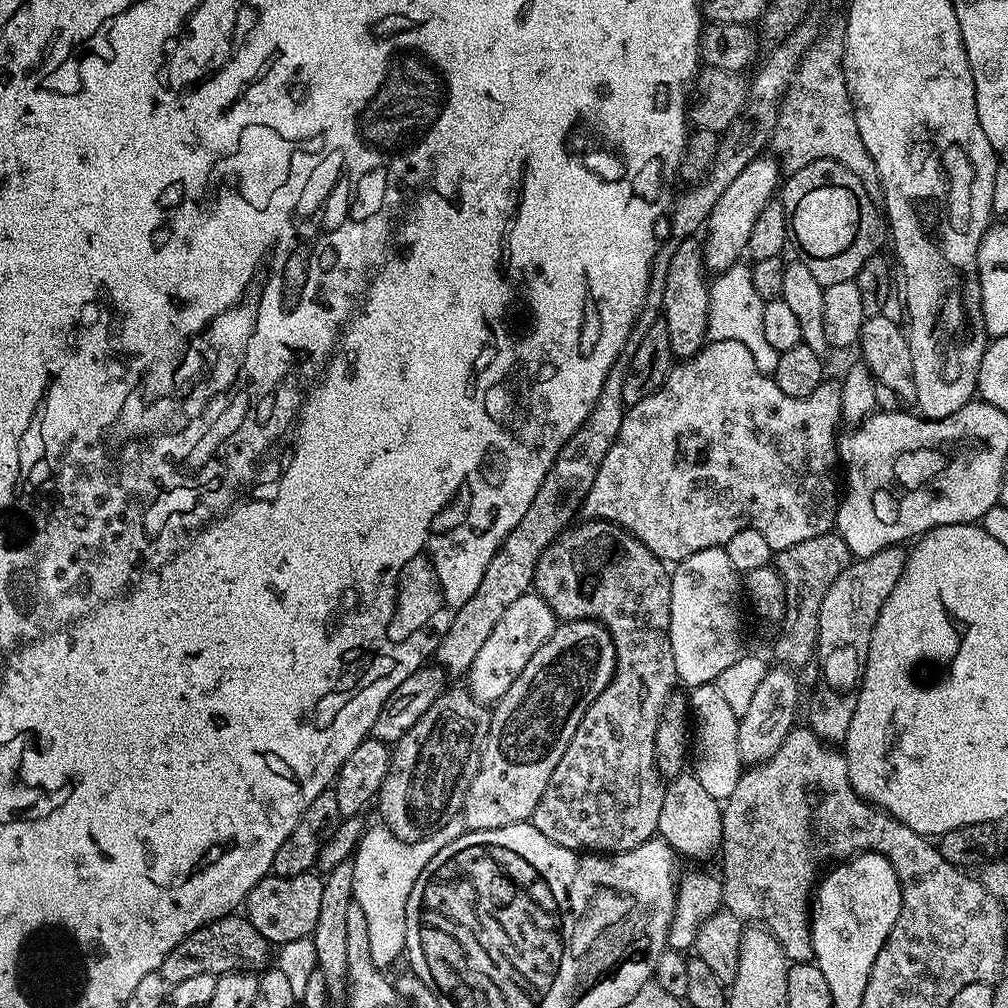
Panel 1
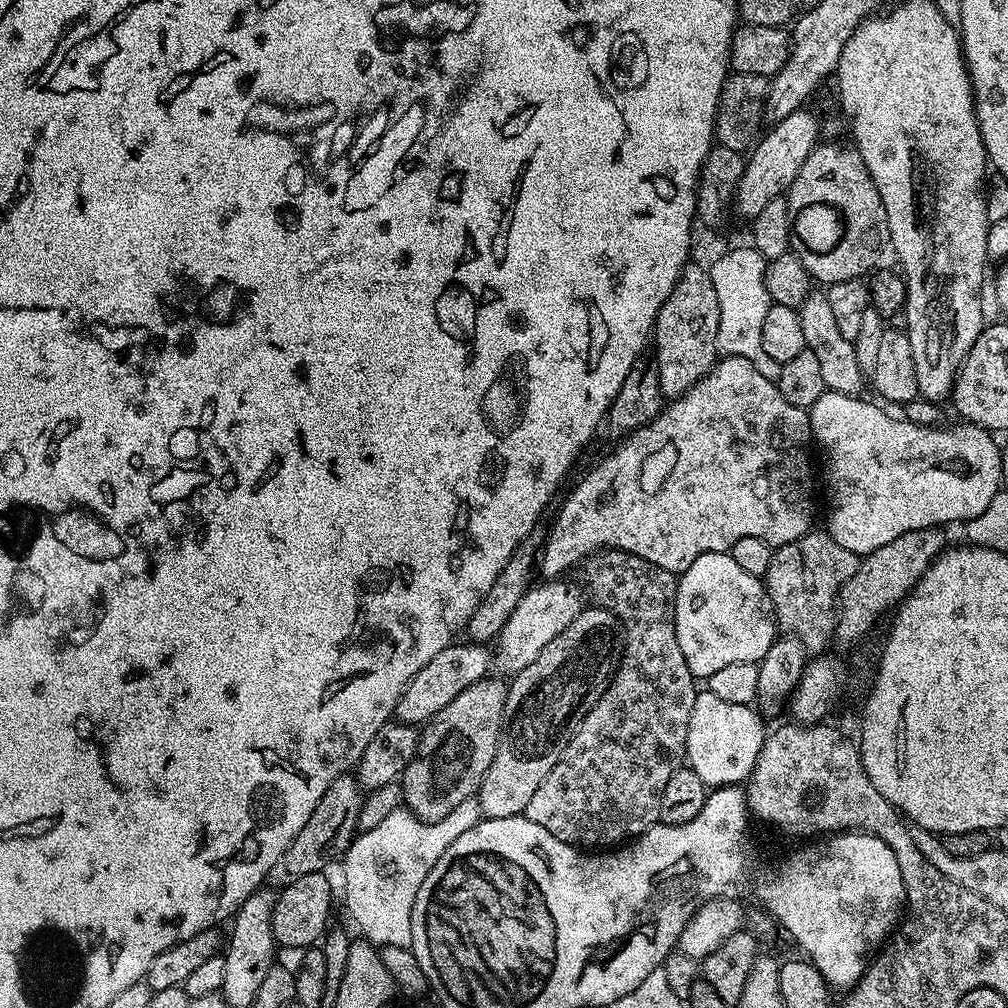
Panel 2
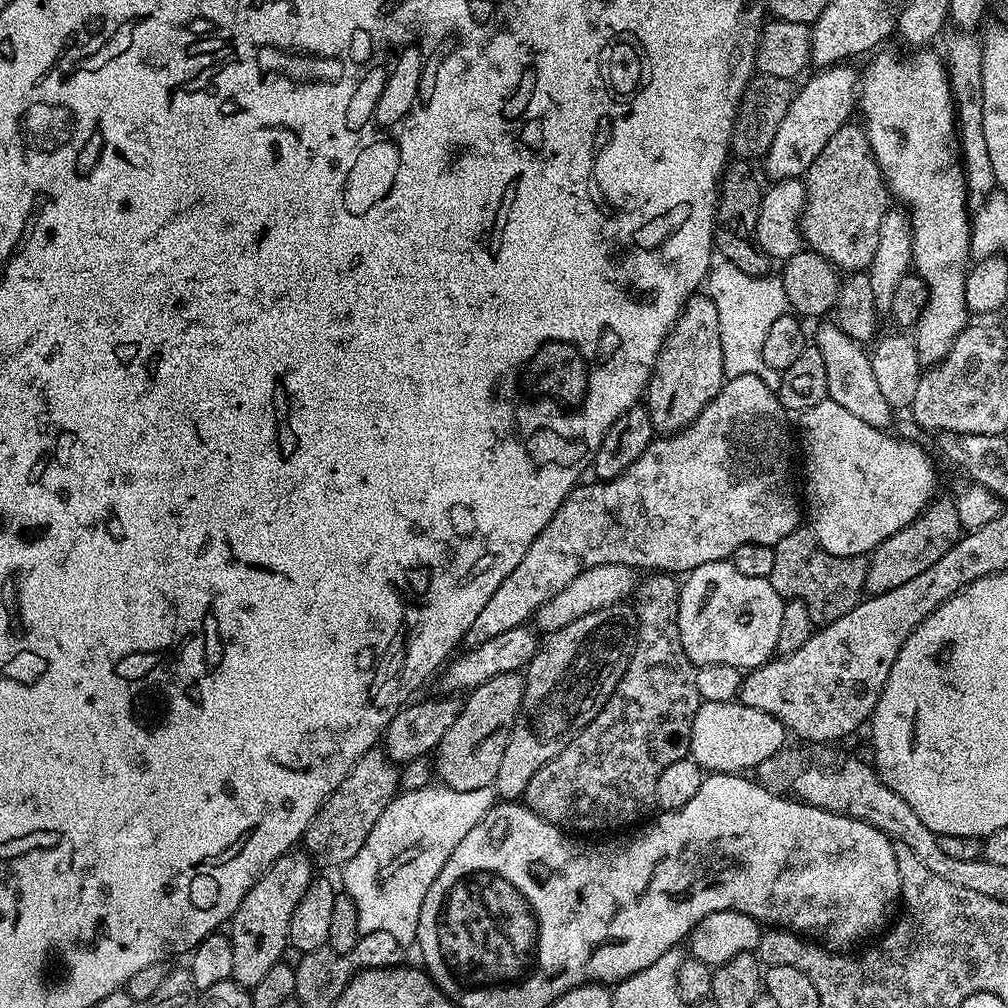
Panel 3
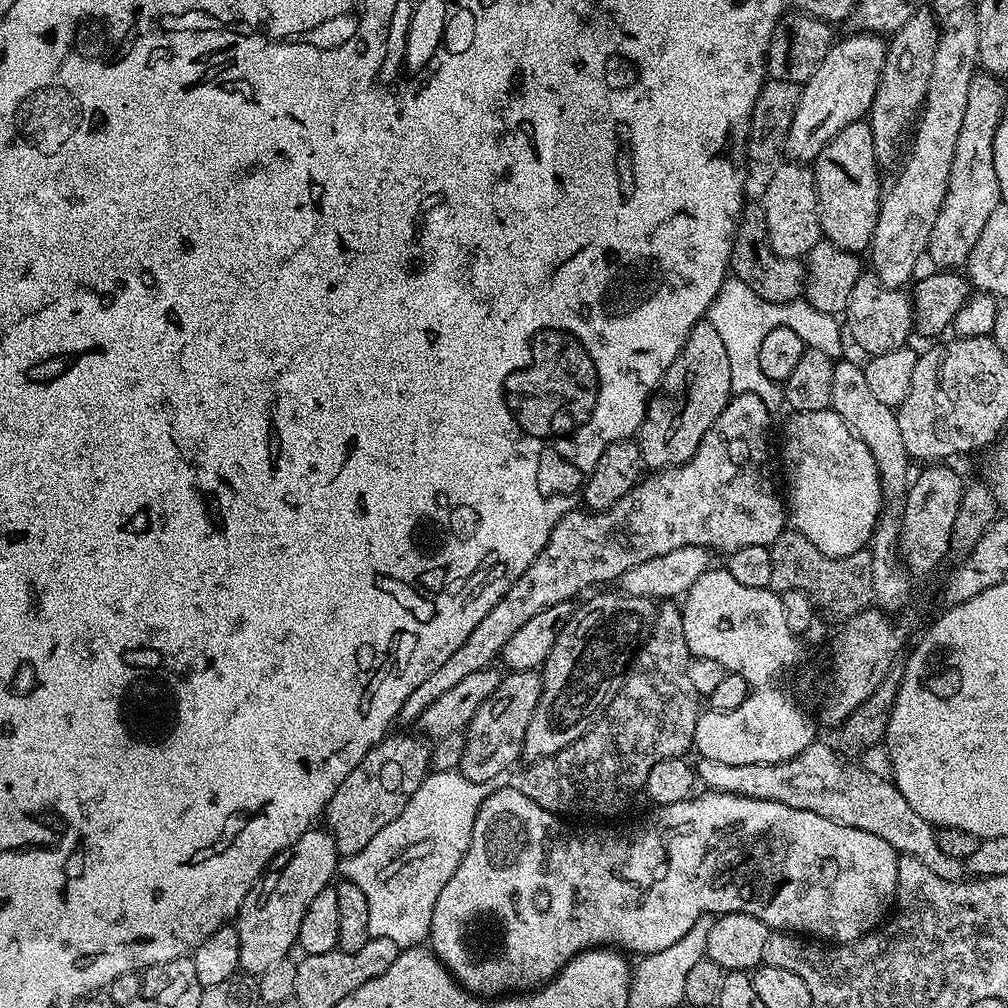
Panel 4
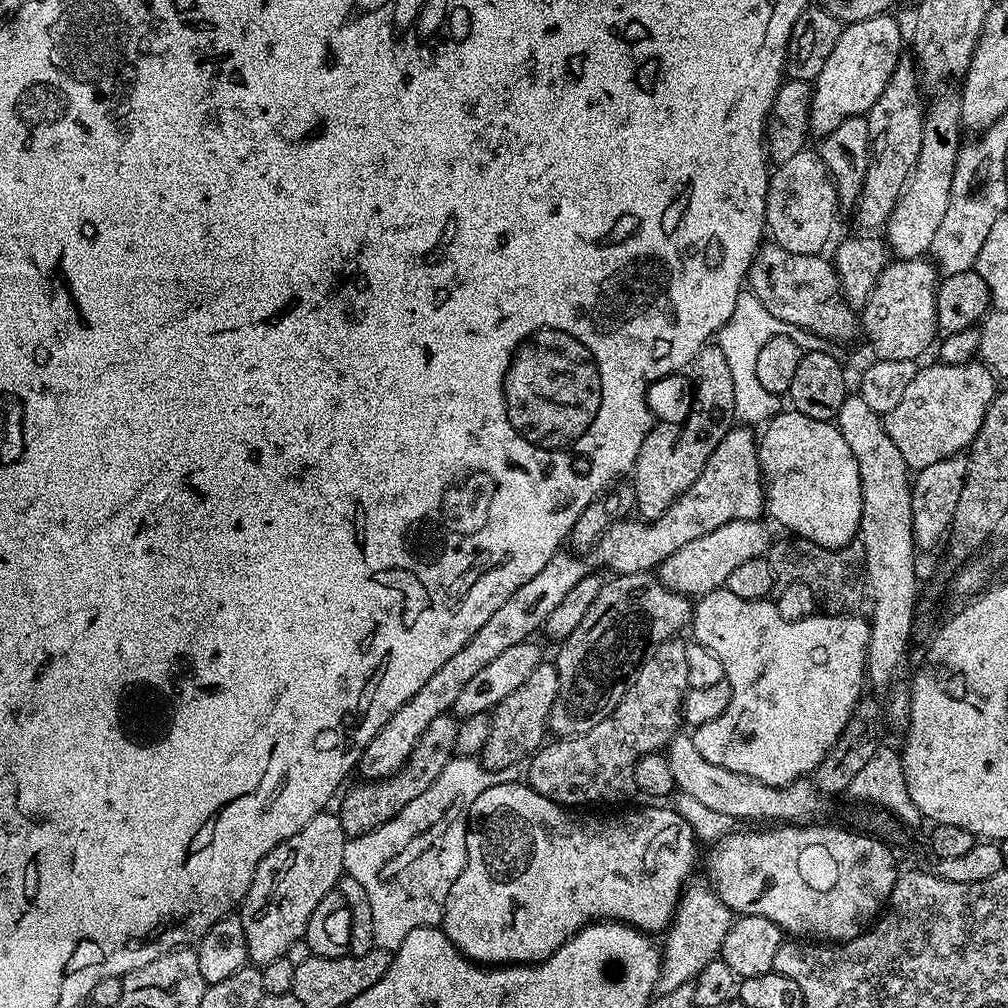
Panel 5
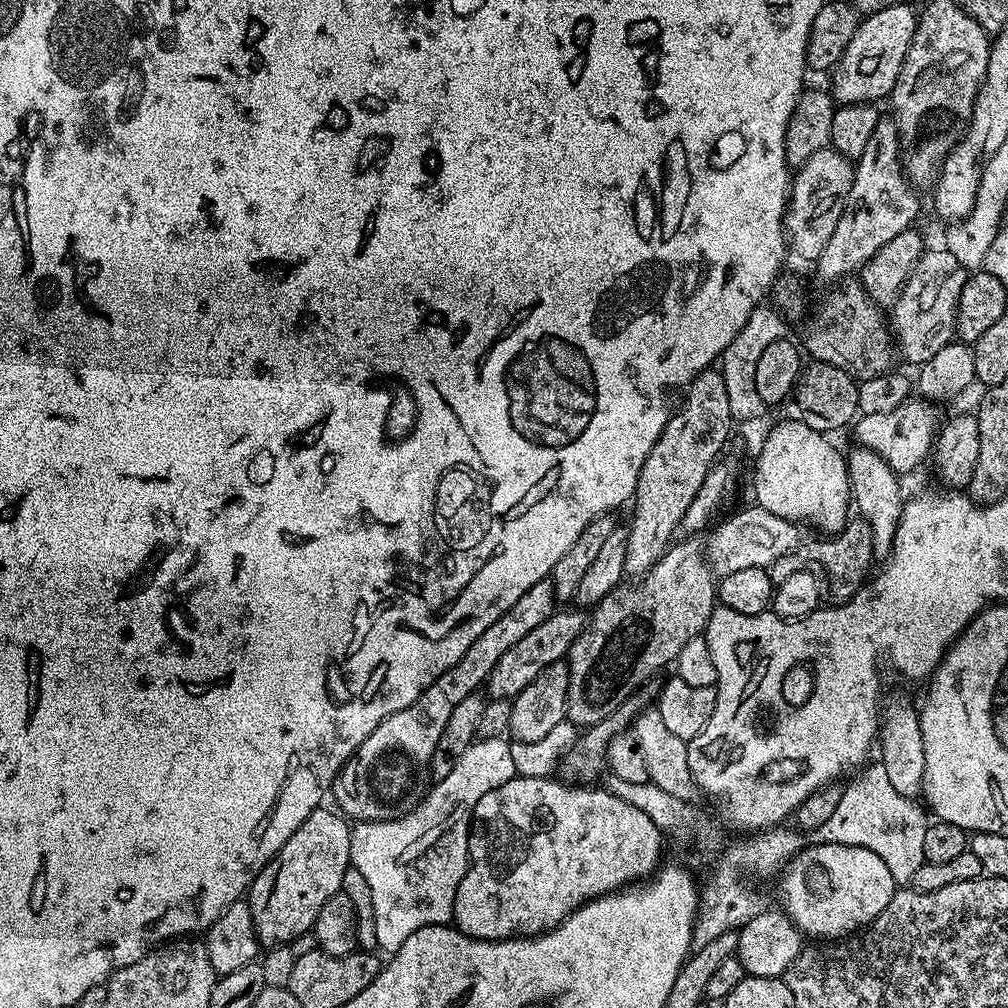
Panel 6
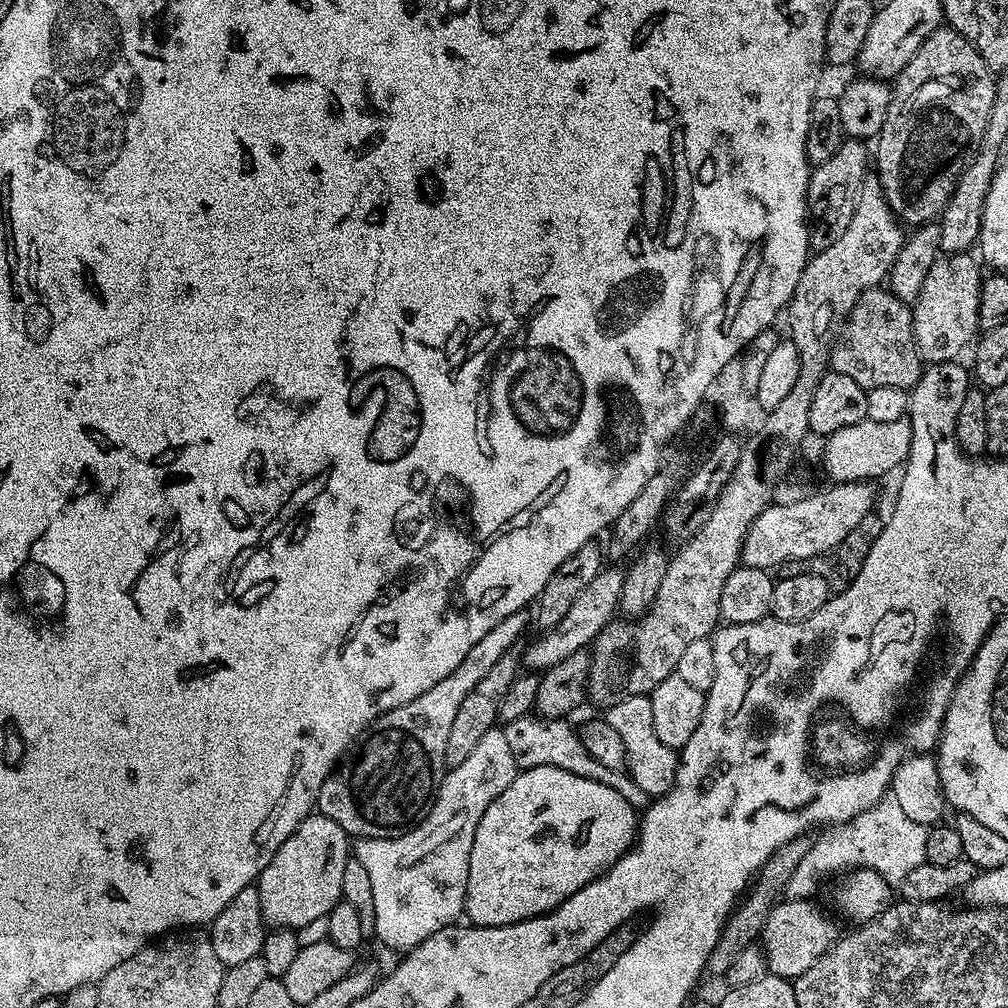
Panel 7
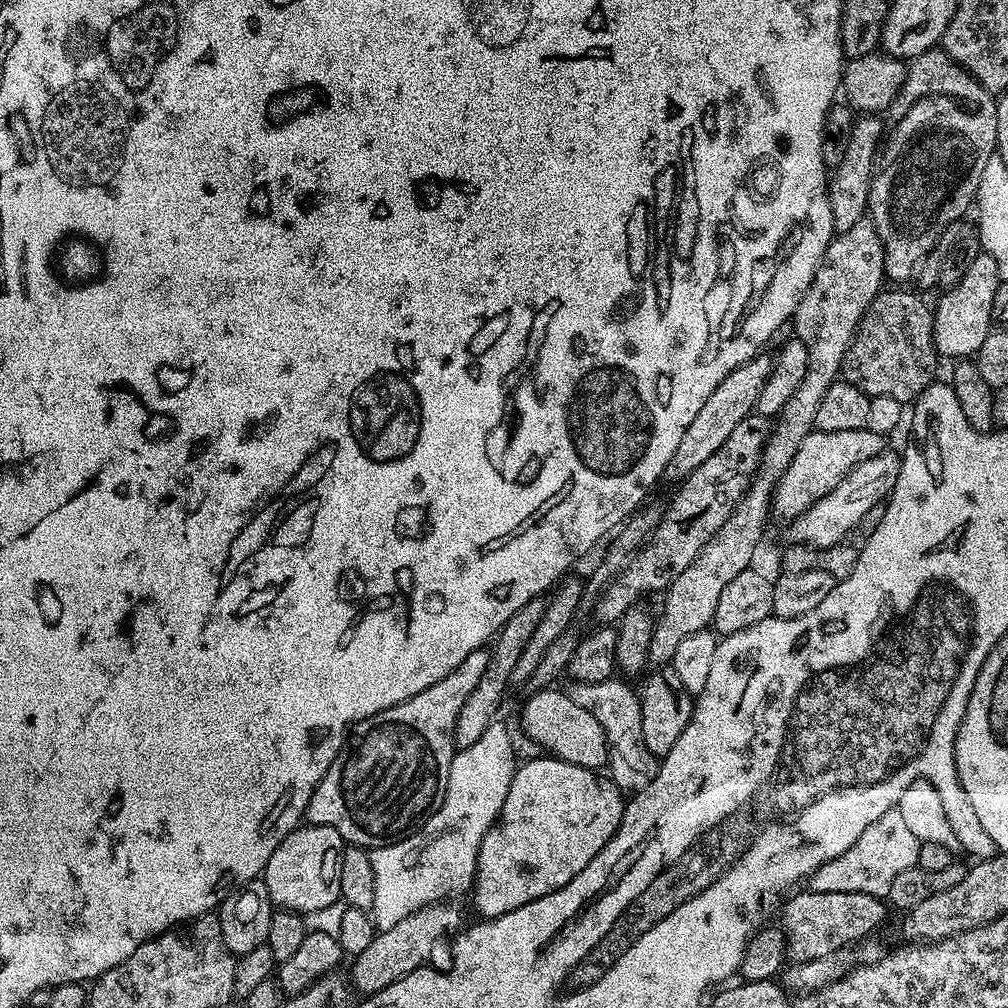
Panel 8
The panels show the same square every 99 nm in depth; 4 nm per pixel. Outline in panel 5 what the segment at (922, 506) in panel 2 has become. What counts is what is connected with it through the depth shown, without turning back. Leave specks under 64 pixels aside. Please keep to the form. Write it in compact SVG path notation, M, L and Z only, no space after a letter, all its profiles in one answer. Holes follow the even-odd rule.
M782 410L763 425L758 447L760 475L766 485L766 512L788 531L785 533L823 548L845 548L857 539L862 518L862 480L850 445L835 423Z

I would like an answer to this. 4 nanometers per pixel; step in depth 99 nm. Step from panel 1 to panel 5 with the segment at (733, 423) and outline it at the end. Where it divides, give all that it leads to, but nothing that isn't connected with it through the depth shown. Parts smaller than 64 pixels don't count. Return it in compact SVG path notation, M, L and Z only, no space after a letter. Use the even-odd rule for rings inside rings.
M734 426L726 438L714 446L714 454L710 454L694 486L683 492L668 507L666 514L651 522L625 518L612 524L595 544L596 560L617 576L659 569L662 561L682 550L686 542L694 542L694 538L702 538L718 530L718 526L726 526L726 522L761 519L766 512L765 487L764 478L760 475L757 433L748 426ZM571 551L556 552L554 558L550 558L550 562L546 562L546 566L542 566L542 570L538 570L530 582L526 582L526 586L518 586L518 590L506 598L506 603L487 620L486 626L482 626L482 630L478 630L478 634L474 634L474 638L466 642L466 646L462 646L462 650L458 650L458 654L454 654L454 658L450 658L450 662L446 662L446 666L442 666L442 670L438 670L438 674L434 674L434 678L430 678L430 682L426 682L426 686L422 686L422 690L410 698L410 702L402 705L390 718L390 722L382 726L382 730L378 730L370 746L366 746L360 756L358 772L361 772L364 780L384 780L387 776L393 776L410 758L426 726L430 726L434 718L453 711L458 694L462 694L466 682L470 682L474 674L479 674L493 658L498 658L502 650L518 646L543 629L562 598L566 598L566 593L573 586L578 586L578 582L582 582L586 575L586 568L580 560L583 559Z

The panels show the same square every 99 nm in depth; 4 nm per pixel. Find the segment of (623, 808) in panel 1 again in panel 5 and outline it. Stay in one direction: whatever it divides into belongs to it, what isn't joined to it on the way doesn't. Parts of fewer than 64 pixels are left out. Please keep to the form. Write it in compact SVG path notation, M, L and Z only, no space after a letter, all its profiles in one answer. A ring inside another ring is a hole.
M664 638L649 647L636 671L628 677L624 685L622 702L598 726L594 726L585 736L552 738L536 749L527 761L526 783L542 798L550 798L556 804L616 804L636 792L634 769L642 757L655 752L663 753L669 742L682 728L684 695L689 690L686 678L686 643L680 638Z

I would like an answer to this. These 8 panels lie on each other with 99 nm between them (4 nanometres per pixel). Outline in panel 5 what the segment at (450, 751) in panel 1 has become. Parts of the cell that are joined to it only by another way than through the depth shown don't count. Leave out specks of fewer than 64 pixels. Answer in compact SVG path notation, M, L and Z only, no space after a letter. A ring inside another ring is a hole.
M541 662L514 690L514 694L502 698L499 706L492 709L490 715L490 738L486 738L486 746L482 751L482 763L489 770L509 770L516 763L527 761L537 748L545 743L546 735L549 731L548 715L554 706L554 698L558 694L558 670L555 663Z

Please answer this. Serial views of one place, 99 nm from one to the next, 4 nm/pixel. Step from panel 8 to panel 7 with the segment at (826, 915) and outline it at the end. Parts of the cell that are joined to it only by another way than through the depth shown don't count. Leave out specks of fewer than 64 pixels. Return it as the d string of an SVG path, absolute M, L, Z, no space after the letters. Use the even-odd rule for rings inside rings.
M784 898L769 910L762 933L762 947L771 975L795 981L796 977L806 974L822 954L826 954L831 944L836 943L838 931L835 922L827 920L812 903L811 899Z

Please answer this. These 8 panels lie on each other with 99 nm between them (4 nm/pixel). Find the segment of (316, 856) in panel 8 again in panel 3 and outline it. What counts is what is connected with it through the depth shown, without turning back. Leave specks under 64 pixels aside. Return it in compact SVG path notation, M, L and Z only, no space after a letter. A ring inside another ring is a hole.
M293 850L280 856L275 864L260 877L260 881L242 898L238 910L230 921L230 935L234 946L234 970L232 979L243 988L251 989L271 970L281 963L284 952L290 946L290 918L296 904L302 902L302 894L314 879L314 861L307 851Z

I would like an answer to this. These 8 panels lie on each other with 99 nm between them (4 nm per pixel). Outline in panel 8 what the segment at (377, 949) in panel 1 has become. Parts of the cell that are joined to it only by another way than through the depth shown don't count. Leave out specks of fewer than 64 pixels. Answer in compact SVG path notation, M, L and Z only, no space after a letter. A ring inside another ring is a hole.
M494 722L486 726L482 738L474 742L474 746L459 749L452 758L450 778L446 782L446 798L442 798L442 806L438 814L434 814L412 836L374 848L368 852L370 866L374 866L374 906L370 915L377 927L383 930L402 922L402 918L410 918L418 910L428 908L431 904L439 904L449 898L456 898L459 892L471 889L476 878L478 850L482 846L482 838L500 819L500 811L506 802L506 794L510 794L510 782L518 767L517 749L511 744L509 725Z

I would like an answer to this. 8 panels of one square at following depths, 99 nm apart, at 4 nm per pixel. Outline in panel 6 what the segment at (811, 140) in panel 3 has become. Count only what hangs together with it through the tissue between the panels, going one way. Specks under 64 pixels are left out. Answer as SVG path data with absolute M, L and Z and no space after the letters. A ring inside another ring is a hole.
M901 2L877 12L869 12L857 23L850 46L846 46L842 58L830 72L830 91L837 105L871 104L880 102L883 96L884 99L891 97L907 47L914 38L917 15L916 8L912 9L907 2Z

